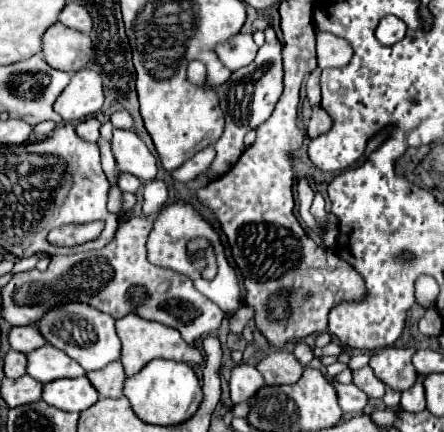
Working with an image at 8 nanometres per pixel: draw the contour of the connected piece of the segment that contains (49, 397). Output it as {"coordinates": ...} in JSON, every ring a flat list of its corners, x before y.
{"coordinates":[[87,377,55,379,43,385,43,401,63,411,81,413,89,409,97,399,99,399,99,393,87,381]]}

